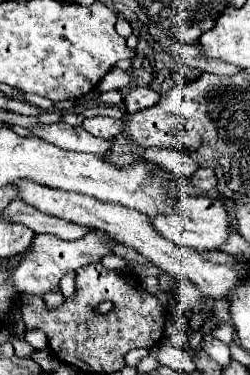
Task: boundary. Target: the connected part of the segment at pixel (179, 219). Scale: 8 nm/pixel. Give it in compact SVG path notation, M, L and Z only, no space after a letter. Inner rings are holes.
M184 197L178 201L176 207L178 209L174 211L174 215L158 215L152 221L162 237L174 241L176 245L190 247L196 251L216 251L228 241L230 217L220 201L208 197Z

